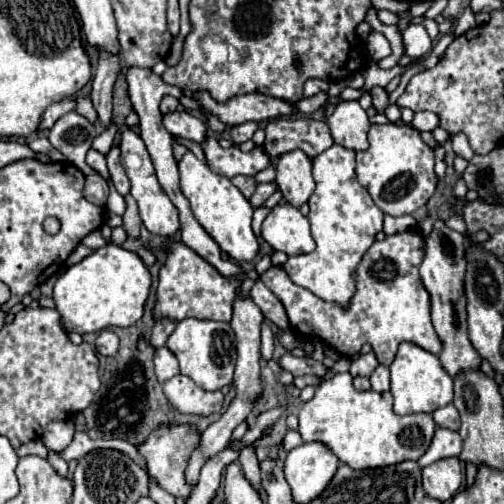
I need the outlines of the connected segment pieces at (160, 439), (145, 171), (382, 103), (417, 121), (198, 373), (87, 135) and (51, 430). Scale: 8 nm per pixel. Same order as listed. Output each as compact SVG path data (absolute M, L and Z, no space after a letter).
M174 423L174 425L158 425L146 441L138 443L136 449L138 453L146 459L146 471L148 477L154 479L164 491L172 493L174 497L182 497L186 499L192 491L192 485L186 481L186 465L190 461L190 453L194 453L194 449L198 449L198 441L200 441L200 431L190 425L190 423Z
M124 131L122 133L122 139L120 139L120 151L122 151L122 165L128 173L128 179L130 179L130 193L132 197L138 201L138 207L140 207L140 217L142 217L142 223L144 227L154 233L154 235L160 235L160 237L174 237L178 231L180 231L180 217L178 217L178 209L174 207L174 203L170 201L170 197L166 195L166 191L158 185L158 179L156 179L156 173L154 173L154 167L152 167L152 161L150 161L150 155L146 151L146 145L144 141L140 139L138 133L134 131Z
M374 87L372 89L372 105L376 107L378 113L386 111L386 107L388 107L388 93L386 93L386 89L382 89L382 87Z
M420 111L420 113L416 113L412 125L414 125L418 131L428 131L428 133L432 133L434 129L440 127L440 121L438 121L438 115L436 115L436 113L432 113L432 111Z
M182 319L174 333L168 337L166 347L180 361L180 373L194 379L194 383L206 391L222 389L232 383L236 367L236 339L228 323L208 321L208 319Z
M70 111L64 117L60 117L48 131L48 141L52 143L52 147L58 149L62 155L66 155L68 161L82 171L86 169L84 157L94 137L96 137L94 125L76 111Z
M66 419L66 421L52 421L50 425L46 425L44 433L42 433L42 443L52 449L52 451L64 451L74 435L74 421Z

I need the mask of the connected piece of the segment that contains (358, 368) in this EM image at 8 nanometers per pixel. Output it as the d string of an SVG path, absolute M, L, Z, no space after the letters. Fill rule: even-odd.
M374 351L366 353L366 355L360 355L358 359L352 361L352 367L350 367L350 375L352 377L358 377L358 375L364 375L364 377L370 377L372 371L378 367L378 359L374 355Z

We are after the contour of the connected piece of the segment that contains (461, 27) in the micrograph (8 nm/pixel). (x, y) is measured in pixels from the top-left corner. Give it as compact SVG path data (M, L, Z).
M466 7L464 9L464 13L460 15L460 19L458 19L458 23L456 23L456 29L454 29L454 35L462 35L462 33L466 33L468 29L472 29L476 25L476 21L474 21L474 11L470 9L470 7Z

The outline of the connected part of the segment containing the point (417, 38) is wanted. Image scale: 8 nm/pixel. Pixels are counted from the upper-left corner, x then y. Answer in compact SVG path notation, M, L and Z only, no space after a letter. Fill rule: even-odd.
M410 25L404 31L404 47L406 47L406 55L412 59L420 59L420 57L428 55L428 51L432 49L432 39L430 39L426 27Z

